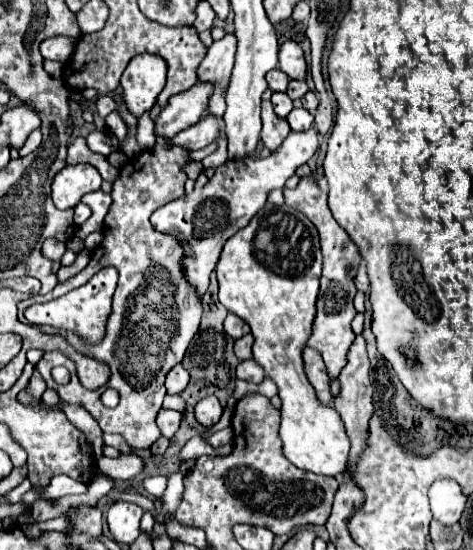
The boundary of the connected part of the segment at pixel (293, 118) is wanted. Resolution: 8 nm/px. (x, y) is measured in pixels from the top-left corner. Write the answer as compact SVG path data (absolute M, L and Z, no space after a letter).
M297 105L289 115L287 115L287 121L291 125L293 131L307 131L311 129L313 125L313 115L309 111L303 111L301 105Z

